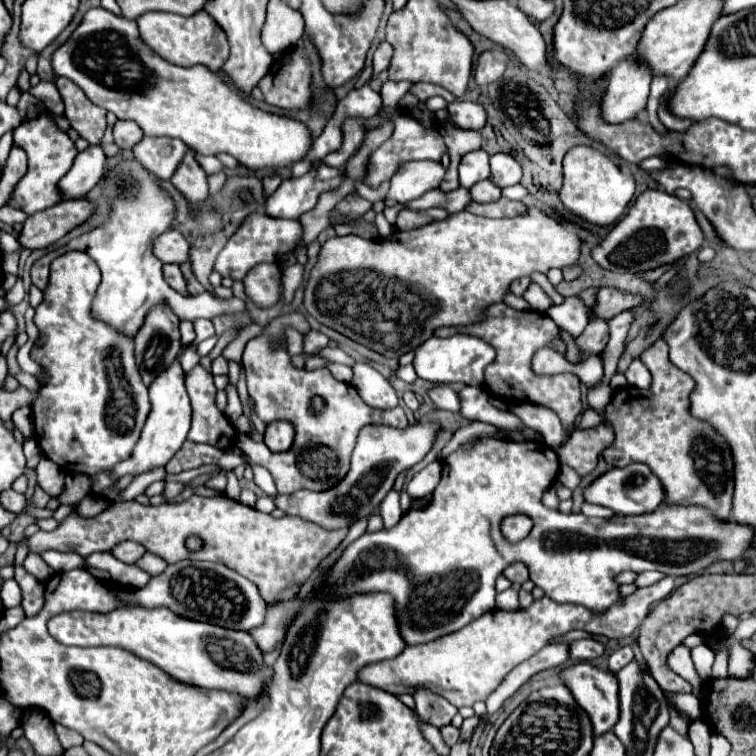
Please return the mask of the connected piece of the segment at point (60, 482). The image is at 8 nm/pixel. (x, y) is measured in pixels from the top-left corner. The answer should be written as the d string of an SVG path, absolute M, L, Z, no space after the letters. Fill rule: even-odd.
M41 457L39 465L35 467L35 473L37 473L37 485L51 497L59 497L65 489L65 473L53 465L51 459L45 459Z

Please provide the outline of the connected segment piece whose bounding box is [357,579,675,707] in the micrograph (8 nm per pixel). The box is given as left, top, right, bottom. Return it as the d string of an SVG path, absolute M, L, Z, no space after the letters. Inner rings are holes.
M661 579L649 587L637 589L633 595L623 597L619 603L601 611L601 615L581 605L555 603L549 597L535 599L527 609L493 609L457 633L449 633L431 643L411 645L393 659L365 665L361 671L357 671L357 679L393 695L429 689L445 697L455 707L471 707L475 701L485 701L513 667L533 657L539 649L551 643L551 639L561 637L567 631L581 629L593 635L605 635L609 639L629 637L647 617L649 605L661 597L663 587L675 587L675 579Z

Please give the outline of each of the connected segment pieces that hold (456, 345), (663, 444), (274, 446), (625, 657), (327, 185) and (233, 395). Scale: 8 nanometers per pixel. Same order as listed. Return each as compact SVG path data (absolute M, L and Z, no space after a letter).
M453 335L447 339L431 337L415 349L413 367L421 379L431 381L431 383L457 383L457 381L461 381L465 385L483 387L483 371L489 363L493 363L493 359L495 359L495 351L483 339L469 337L469 335Z
M657 339L653 347L649 347L643 355L641 361L645 363L645 367L649 369L653 381L649 389L637 389L637 387L621 387L613 393L609 405L605 407L605 411L599 415L595 411L585 411L581 417L581 427L597 427L599 423L607 421L613 427L615 439L613 443L603 451L603 459L613 465L613 467L625 467L629 463L645 463L651 467L651 471L661 479L669 499L667 503L681 503L681 505L703 505L709 507L709 511L713 511L717 517L721 519L729 519L731 513L731 499L733 499L733 455L731 449L727 445L727 441L723 439L723 435L719 435L711 423L697 419L691 415L689 407L689 395L695 389L695 381L691 375L687 375L685 371L679 371L677 367L673 367L673 363L669 361L669 345L665 343L665 339Z
M273 421L267 425L263 441L273 453L283 453L291 447L293 435L295 435L295 431L289 421Z
M621 647L615 653L609 655L609 671L617 673L621 667L625 667L633 659L633 649L631 647Z
M315 171L305 173L303 177L285 179L277 191L267 199L267 211L271 217L279 219L299 219L305 211L311 211L317 205L317 199L325 191L333 191L341 185L343 177L329 181L319 181Z
M228 384L225 388L227 393L227 406L224 410L224 415L231 423L235 423L243 414L242 403L240 401L237 389L232 384Z

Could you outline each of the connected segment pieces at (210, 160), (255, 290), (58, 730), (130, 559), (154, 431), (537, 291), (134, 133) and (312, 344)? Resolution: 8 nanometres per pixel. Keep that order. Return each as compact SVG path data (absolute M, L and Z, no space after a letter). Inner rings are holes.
M195 155L197 157L197 163L201 165L201 169L205 171L205 173L217 173L217 171L221 171L223 169L223 165L221 165L221 161L217 159L217 157L205 157L205 155Z
M263 263L257 265L249 275L243 279L245 293L251 301L261 307L275 305L279 299L279 265L277 263Z
M57 723L53 724L55 733L62 745L62 747L67 750L73 746L82 746L84 738L77 732L67 729L62 725Z
M133 541L119 543L119 545L113 547L113 551L111 551L111 555L117 557L119 561L123 561L123 563L135 563L143 553L145 553L145 549L143 549L139 543L133 543Z
M175 361L167 371L163 371L149 387L149 401L151 401L151 413L147 417L147 423L143 427L141 439L135 445L131 457L127 461L121 461L114 467L113 472L116 476L141 475L147 471L153 471L157 467L165 467L169 459L181 449L183 441L187 439L189 425L191 425L191 407L189 407L189 395L185 391L185 373Z
M531 283L531 285L529 285L529 289L525 291L523 299L527 299L527 303L529 303L533 309L541 311L541 313L545 313L549 307L553 307L551 297L549 297L537 283Z
M117 121L113 127L113 137L121 149L133 149L143 139L143 133L133 121Z
M307 331L305 335L303 335L303 351L307 353L307 355L313 355L313 353L317 353L321 347L325 347L329 343L329 337L327 335L323 335L323 333L319 333L319 331Z

